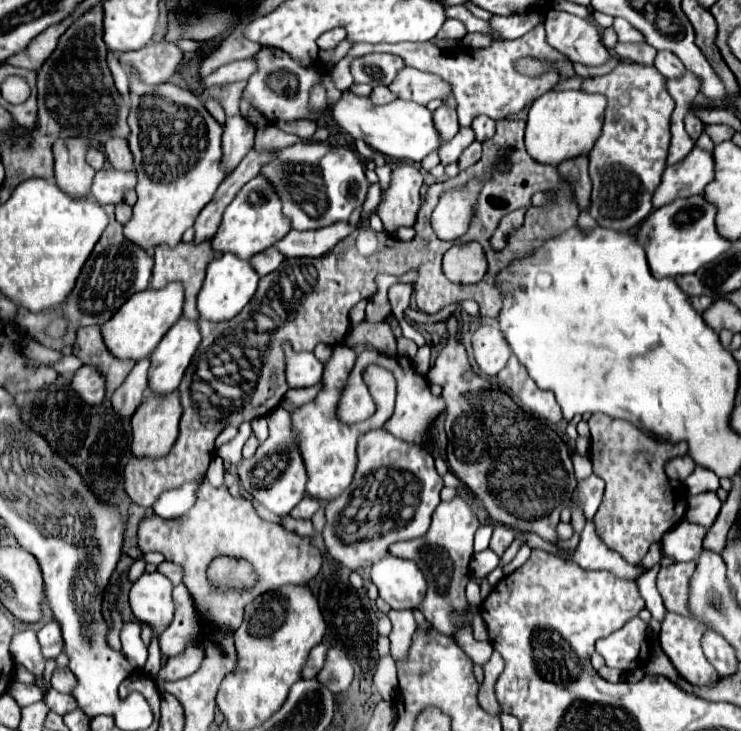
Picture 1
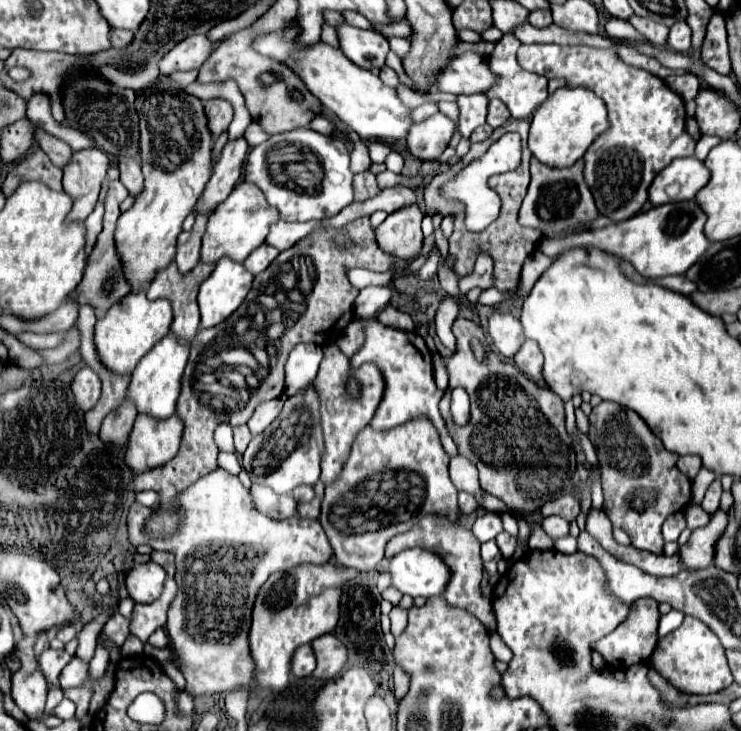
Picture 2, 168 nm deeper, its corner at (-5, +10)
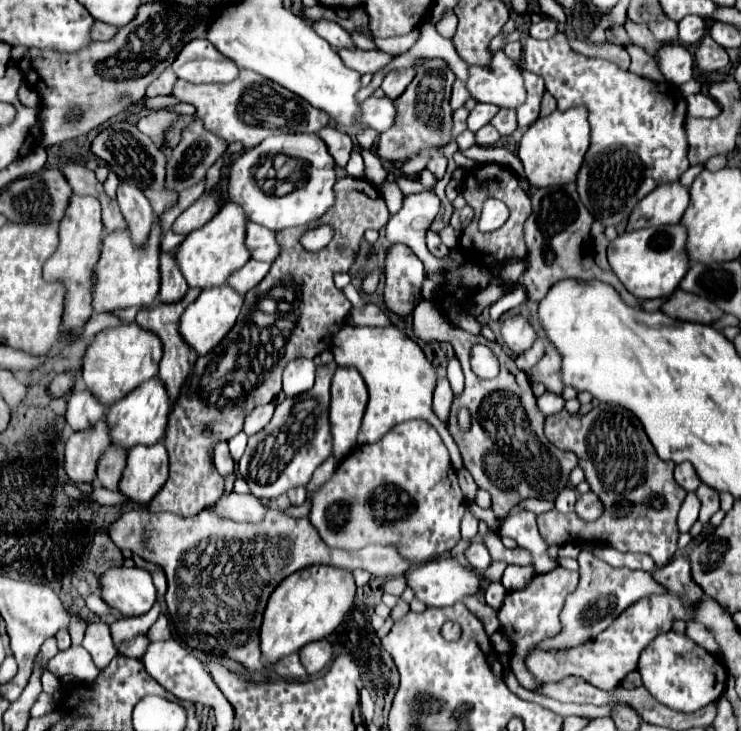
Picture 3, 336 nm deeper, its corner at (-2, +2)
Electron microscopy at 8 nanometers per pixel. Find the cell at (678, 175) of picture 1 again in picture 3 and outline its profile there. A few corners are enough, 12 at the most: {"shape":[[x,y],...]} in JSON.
{"shape":[[680,183],[656,187],[626,231],[680,223],[690,201]]}

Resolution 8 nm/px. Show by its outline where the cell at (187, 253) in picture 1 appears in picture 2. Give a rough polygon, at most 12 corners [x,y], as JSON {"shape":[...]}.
{"shape":[[175,261],[159,269],[149,299],[173,299],[171,331],[189,341],[199,329],[199,285],[215,263],[199,261],[179,273]]}

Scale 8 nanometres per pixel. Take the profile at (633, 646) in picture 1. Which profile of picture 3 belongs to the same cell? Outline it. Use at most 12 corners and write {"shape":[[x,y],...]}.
{"shape":[[686,557],[654,569],[666,593],[632,603],[580,647],[534,649],[540,683],[614,689],[642,649],[704,597]]}

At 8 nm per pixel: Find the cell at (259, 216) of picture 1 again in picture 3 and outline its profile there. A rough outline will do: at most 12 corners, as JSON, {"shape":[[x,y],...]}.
{"shape":[[226,201],[174,257],[190,287],[224,285],[250,259],[244,211]]}

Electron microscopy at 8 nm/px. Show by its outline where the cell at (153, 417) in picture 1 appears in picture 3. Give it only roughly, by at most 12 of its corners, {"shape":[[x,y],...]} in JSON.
{"shape":[[164,443],[128,451],[120,493],[146,505],[168,479]]}

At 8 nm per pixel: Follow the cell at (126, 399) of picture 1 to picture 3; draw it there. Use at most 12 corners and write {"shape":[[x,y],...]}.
{"shape":[[110,445],[98,463],[98,481],[116,491],[126,449]]}

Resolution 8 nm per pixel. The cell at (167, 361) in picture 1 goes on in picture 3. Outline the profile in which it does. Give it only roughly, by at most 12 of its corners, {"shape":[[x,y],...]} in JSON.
{"shape":[[158,377],[106,413],[122,449],[154,445],[166,433],[170,401]]}

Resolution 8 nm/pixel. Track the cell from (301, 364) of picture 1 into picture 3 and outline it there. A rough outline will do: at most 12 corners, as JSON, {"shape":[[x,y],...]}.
{"shape":[[290,361],[282,376],[286,397],[312,389],[316,365]]}

